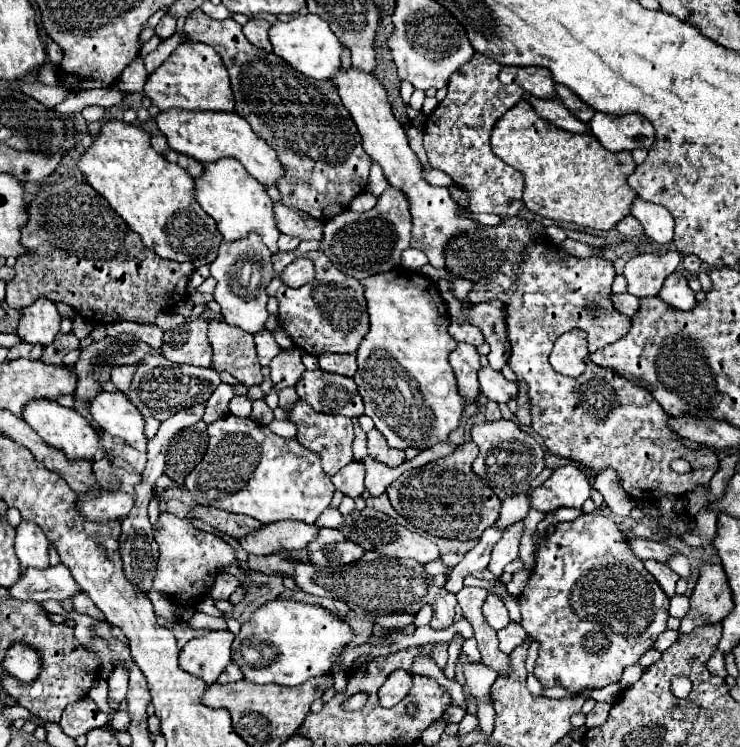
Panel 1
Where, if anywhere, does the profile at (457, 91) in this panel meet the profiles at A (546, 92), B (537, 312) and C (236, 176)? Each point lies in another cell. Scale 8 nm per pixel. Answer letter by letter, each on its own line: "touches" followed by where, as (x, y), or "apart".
A: touches (510, 83)
B: touches (509, 216)
C: apart

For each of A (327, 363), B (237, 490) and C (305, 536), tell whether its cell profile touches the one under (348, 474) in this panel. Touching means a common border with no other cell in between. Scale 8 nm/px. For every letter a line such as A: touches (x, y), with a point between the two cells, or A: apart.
A: apart
B: touches (332, 482)
C: apart

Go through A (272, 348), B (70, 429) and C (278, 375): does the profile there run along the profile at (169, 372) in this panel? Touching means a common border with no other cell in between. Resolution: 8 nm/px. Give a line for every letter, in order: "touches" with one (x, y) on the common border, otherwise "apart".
A: apart
B: apart
C: apart

